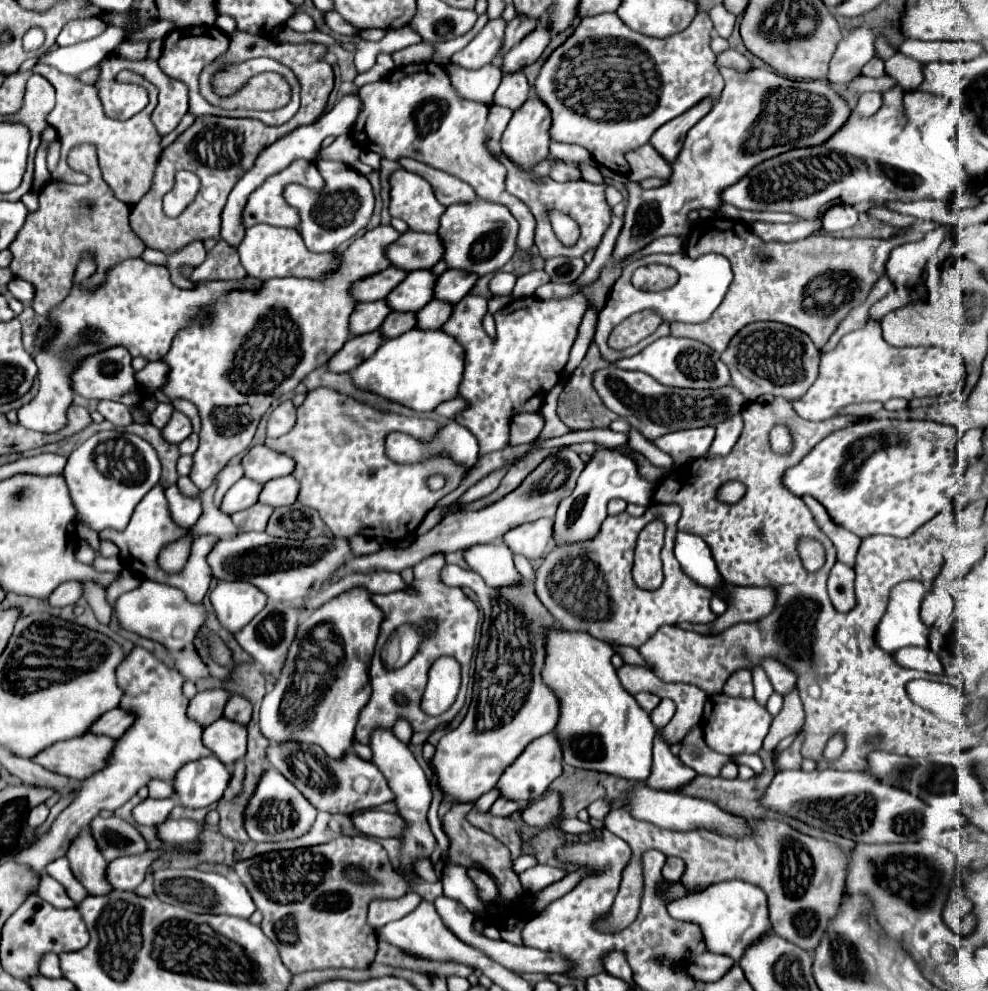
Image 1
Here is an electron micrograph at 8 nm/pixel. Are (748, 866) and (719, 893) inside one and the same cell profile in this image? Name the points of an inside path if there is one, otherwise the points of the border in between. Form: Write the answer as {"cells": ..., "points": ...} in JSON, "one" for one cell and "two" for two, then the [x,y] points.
{"cells":"two","points":[[698,890],[705,890],[708,886],[730,880],[743,880],[758,886],[767,896],[771,920],[770,932]]}

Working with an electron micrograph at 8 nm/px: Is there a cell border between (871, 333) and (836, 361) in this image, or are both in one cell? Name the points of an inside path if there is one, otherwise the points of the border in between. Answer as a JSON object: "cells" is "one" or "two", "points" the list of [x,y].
{"cells":"one","points":[[851,358]]}

